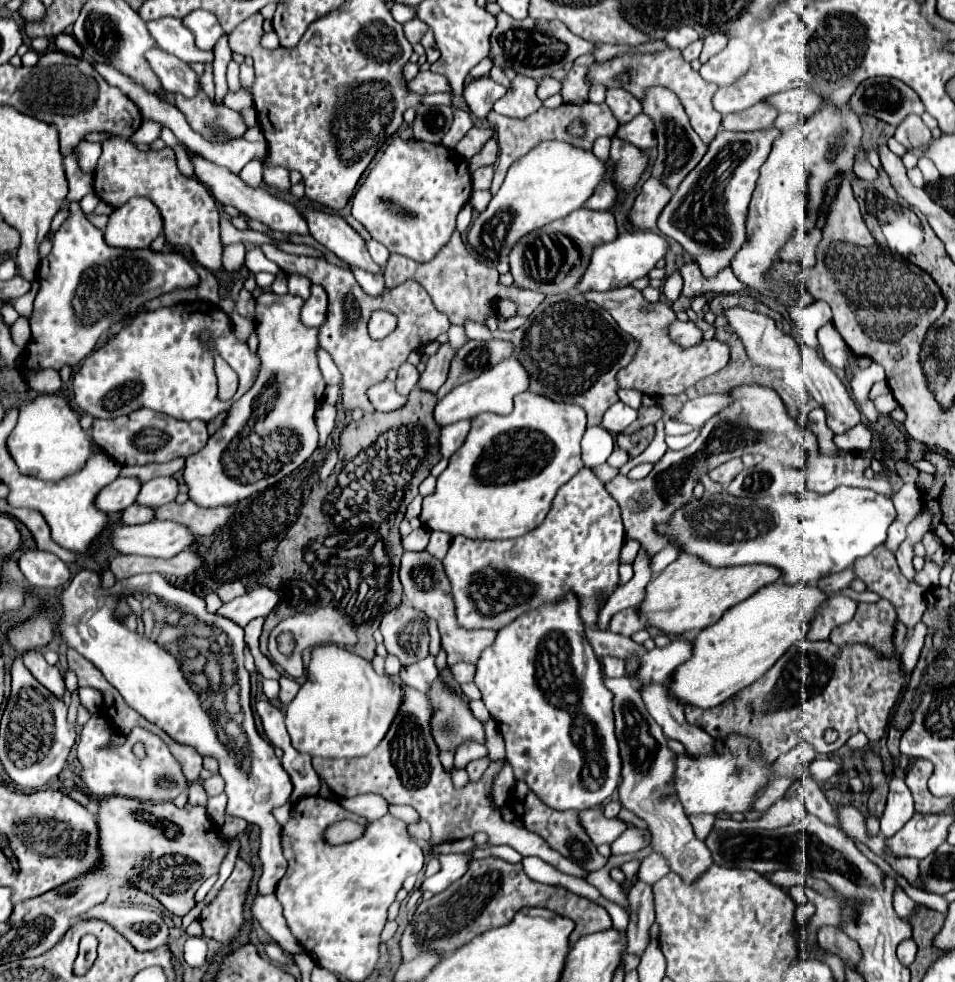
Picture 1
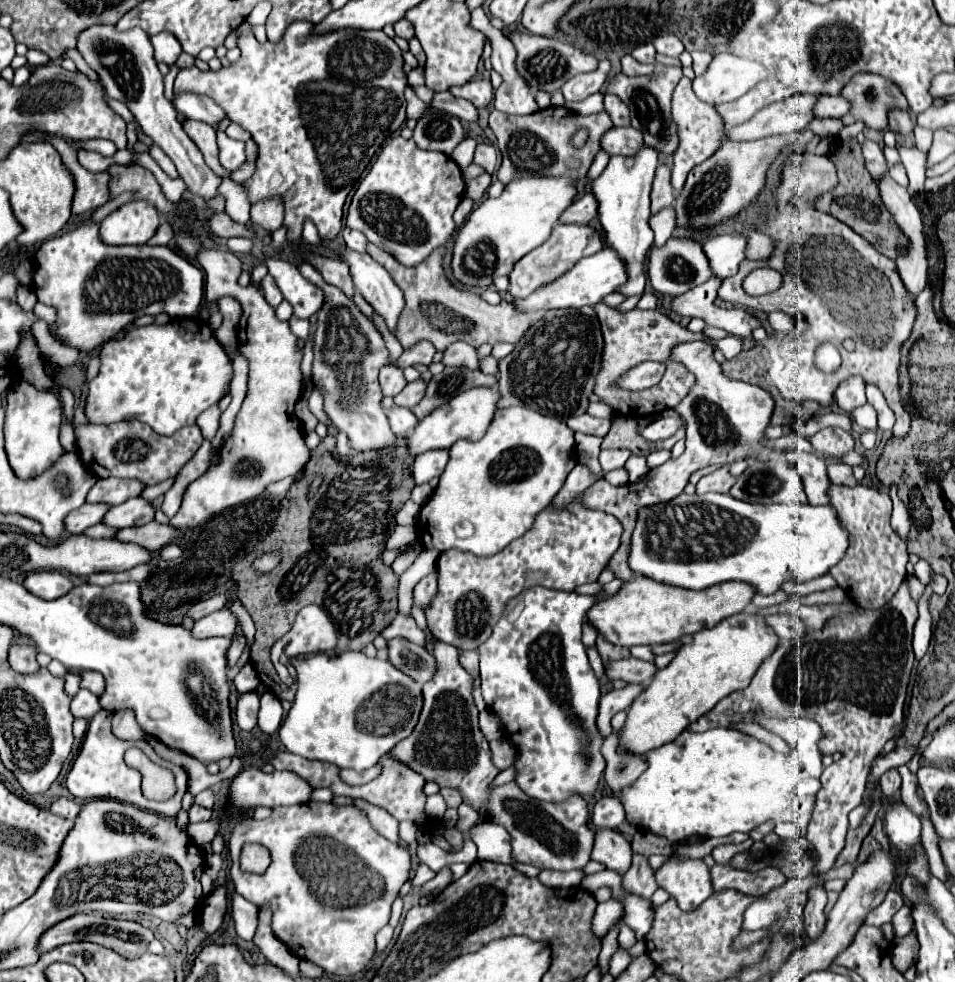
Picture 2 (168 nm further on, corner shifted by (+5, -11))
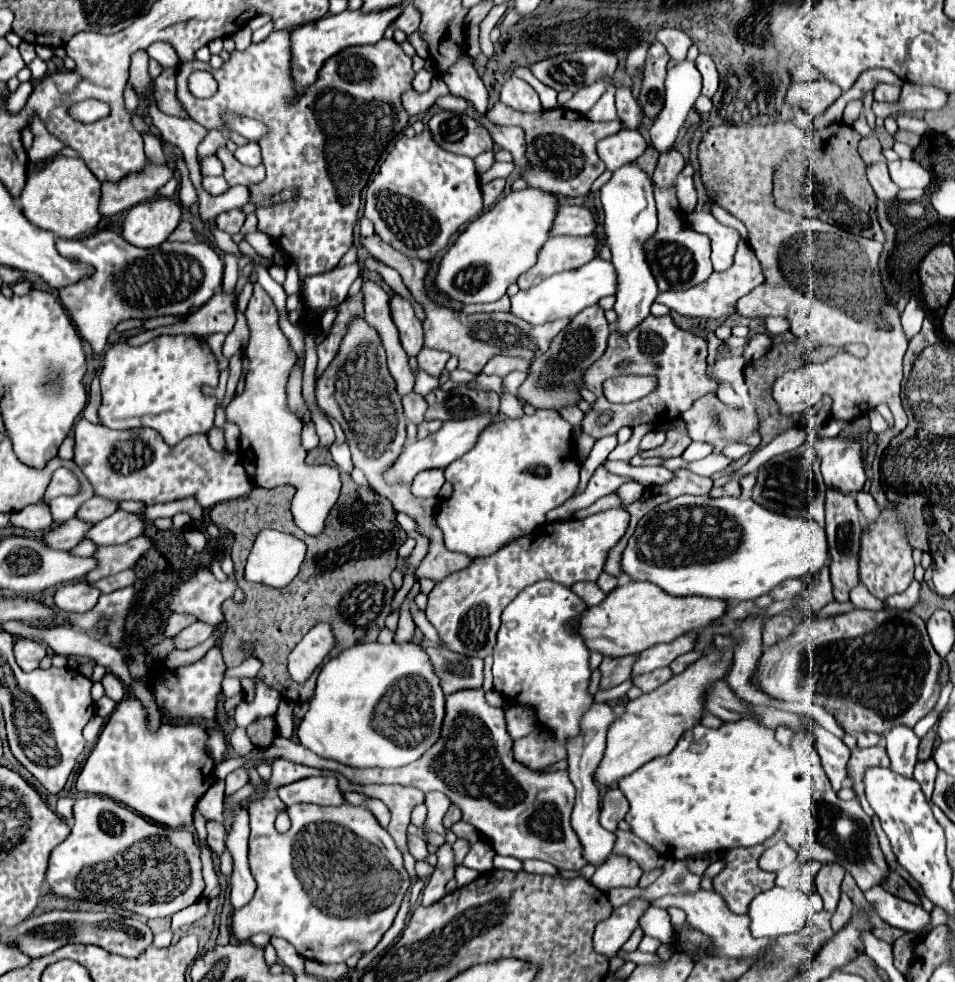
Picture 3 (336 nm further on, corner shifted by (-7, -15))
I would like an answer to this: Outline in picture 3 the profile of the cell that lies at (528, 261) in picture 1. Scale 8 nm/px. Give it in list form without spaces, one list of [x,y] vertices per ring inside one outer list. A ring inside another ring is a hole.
[[[554,236],[538,254],[538,262],[518,278],[520,290],[528,290],[552,274],[580,268],[596,258],[596,236]]]

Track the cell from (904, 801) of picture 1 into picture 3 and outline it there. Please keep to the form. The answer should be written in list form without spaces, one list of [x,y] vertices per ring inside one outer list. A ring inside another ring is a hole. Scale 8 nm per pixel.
[[[896,726],[886,734],[886,750],[892,760],[890,770],[904,776],[912,778],[912,770],[916,766],[916,752],[918,752],[918,738],[910,728]]]

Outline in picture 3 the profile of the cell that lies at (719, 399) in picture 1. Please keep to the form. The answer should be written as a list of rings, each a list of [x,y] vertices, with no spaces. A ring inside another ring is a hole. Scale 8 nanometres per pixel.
[[[654,430],[650,434],[646,434],[640,442],[640,450],[650,450],[650,448],[656,448],[660,444],[664,444],[666,440],[666,432],[664,430]]]

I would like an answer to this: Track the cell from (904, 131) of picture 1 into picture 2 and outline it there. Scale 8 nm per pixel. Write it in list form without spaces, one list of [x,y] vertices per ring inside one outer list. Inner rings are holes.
[[[898,110],[890,112],[890,122],[888,124],[890,124],[892,132],[900,132],[902,136],[908,136],[914,130],[914,122],[910,120],[908,112],[898,112]]]

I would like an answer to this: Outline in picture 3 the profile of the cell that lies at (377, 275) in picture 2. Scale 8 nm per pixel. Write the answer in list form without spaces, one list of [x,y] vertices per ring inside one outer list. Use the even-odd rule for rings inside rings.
[[[390,290],[390,314],[392,320],[400,332],[400,342],[402,348],[406,350],[408,356],[418,356],[418,352],[422,350],[422,324],[416,318],[414,306],[408,298],[404,298],[402,294],[398,294],[396,290]]]

